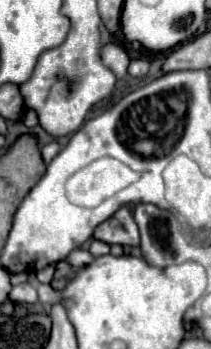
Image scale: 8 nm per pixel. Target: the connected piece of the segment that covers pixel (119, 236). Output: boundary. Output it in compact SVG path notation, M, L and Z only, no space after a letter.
M120 207L110 219L106 219L98 229L94 229L94 239L100 239L108 245L130 245L140 247L140 235L138 225L132 219L132 213L128 207Z

